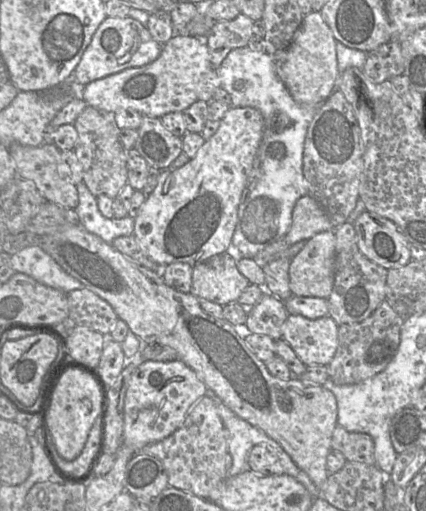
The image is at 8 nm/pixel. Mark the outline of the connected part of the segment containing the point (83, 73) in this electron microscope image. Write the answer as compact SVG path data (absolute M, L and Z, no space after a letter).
M129 16L106 17L94 33L89 46L72 74L72 78L66 82L65 91L73 93L74 98L80 98L83 86L128 68L150 64L159 57L161 50L162 45L138 20Z

